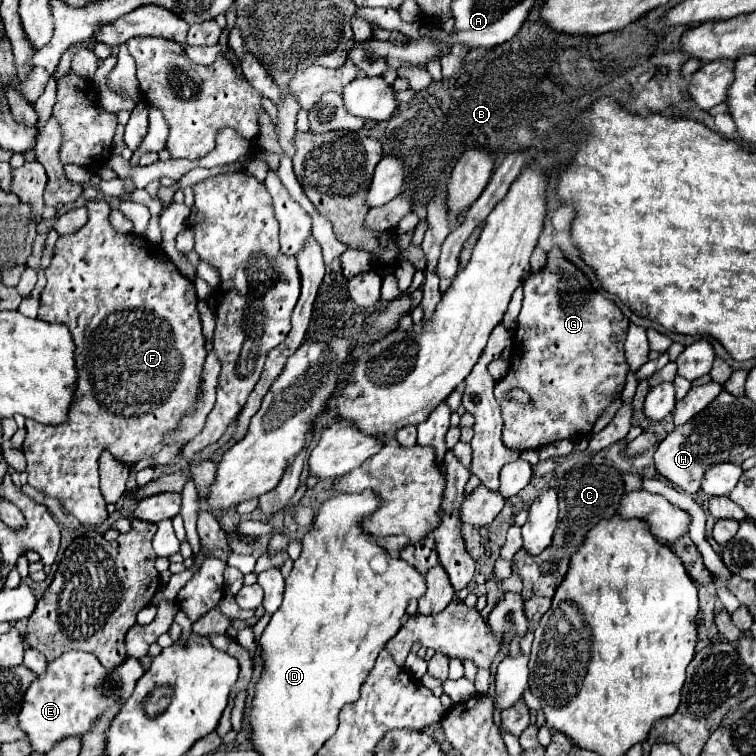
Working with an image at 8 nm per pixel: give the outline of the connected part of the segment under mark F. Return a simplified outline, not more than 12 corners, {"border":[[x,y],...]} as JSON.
{"border":[[109,204],[61,236],[39,318],[77,338],[29,484],[85,526],[101,450],[171,464],[207,348],[197,294]]}

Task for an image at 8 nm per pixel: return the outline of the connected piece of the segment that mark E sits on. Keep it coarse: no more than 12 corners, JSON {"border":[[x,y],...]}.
{"border":[[61,654],[29,686],[21,730],[35,752],[83,736],[145,674]]}

